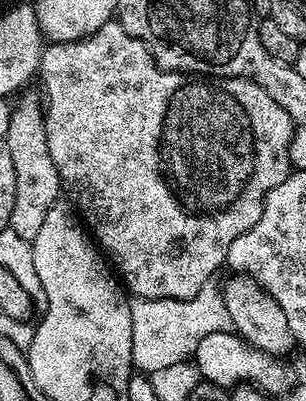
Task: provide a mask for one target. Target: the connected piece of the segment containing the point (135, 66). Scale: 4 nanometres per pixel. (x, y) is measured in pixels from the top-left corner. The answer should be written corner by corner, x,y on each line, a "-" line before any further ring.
108,20
98,27
96,33
78,41
45,44
40,54
38,77
44,80
46,139
50,147
50,159
54,159
54,167
58,167
61,190
87,232
94,238
95,244
102,250
103,256
110,262
111,268
118,274
125,290
133,298
150,301
188,301
198,295
198,291
202,291
202,287
213,280
216,268
225,264
230,243
254,227
264,210
265,196
278,183
285,181
290,172
289,164
282,161
254,161
252,149
248,149
246,141
242,141
240,129
226,125
226,109
216,109
212,105
208,89
201,89
199,85
185,85
182,88
178,73
159,68
148,48
136,37
129,37
119,20

